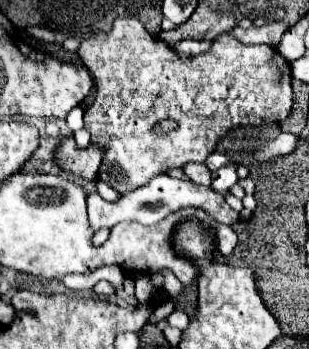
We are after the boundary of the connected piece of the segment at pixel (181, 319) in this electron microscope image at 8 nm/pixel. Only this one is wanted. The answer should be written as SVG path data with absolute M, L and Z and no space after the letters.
M173 311L169 317L167 317L167 323L171 327L177 327L177 329L185 329L189 325L189 317L183 313L183 311Z

